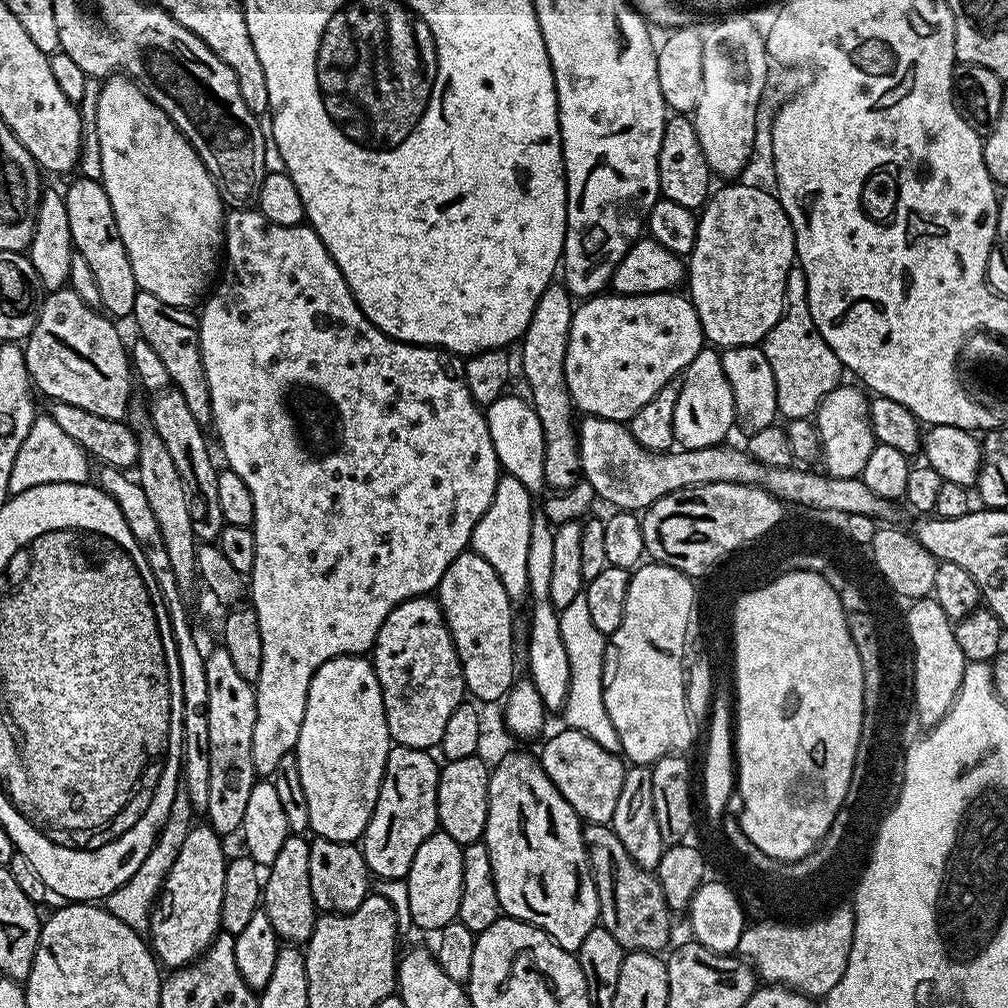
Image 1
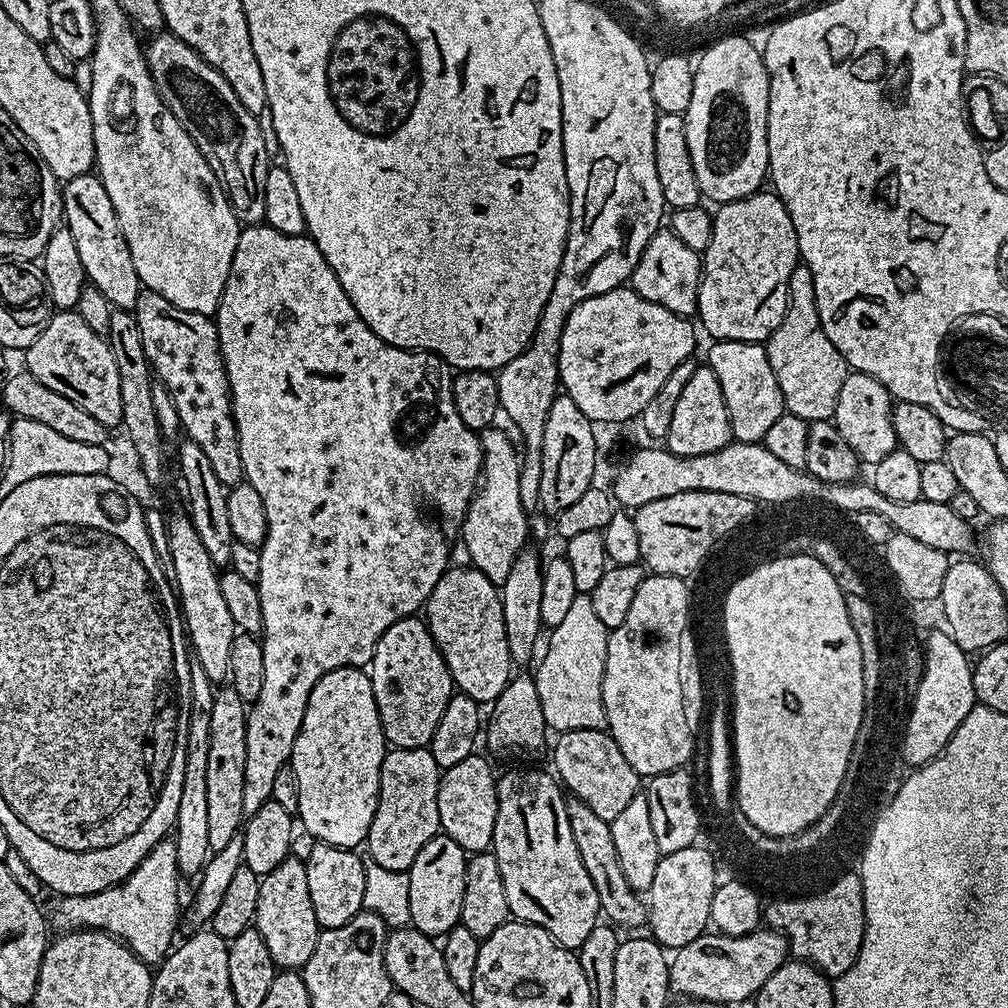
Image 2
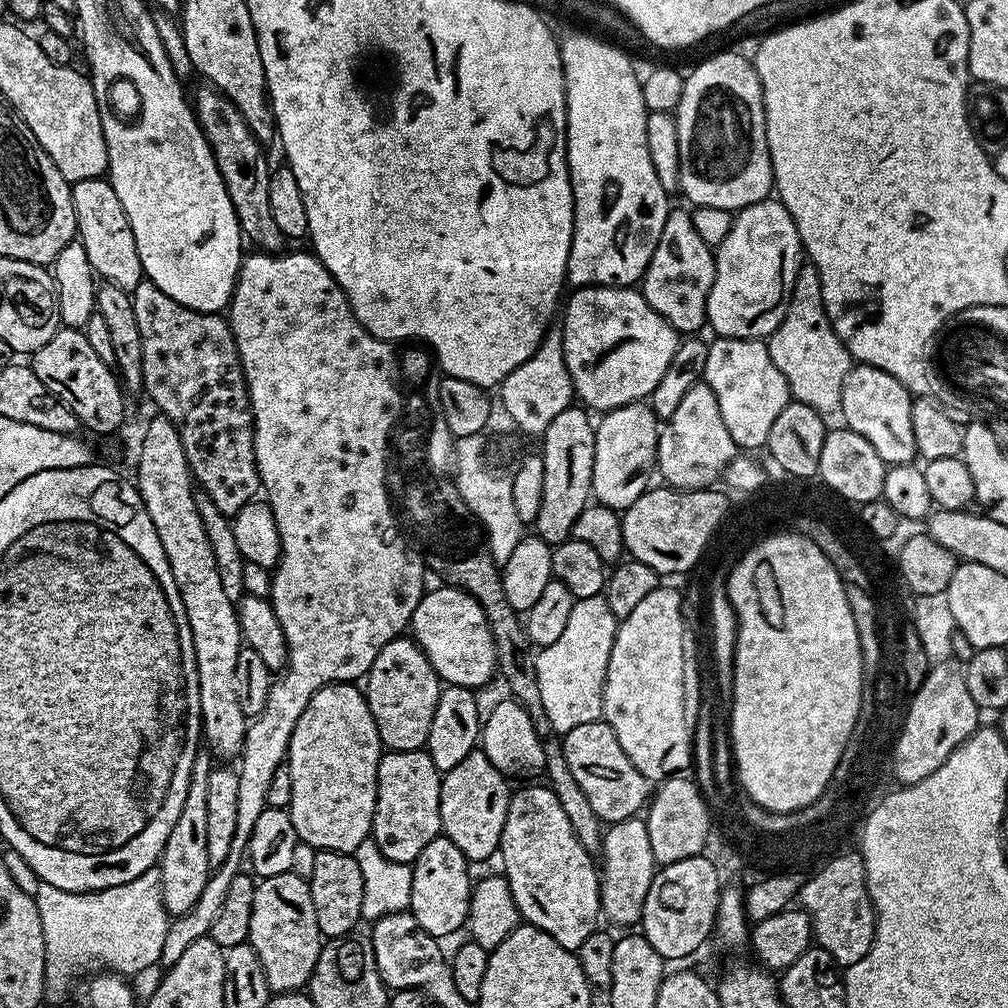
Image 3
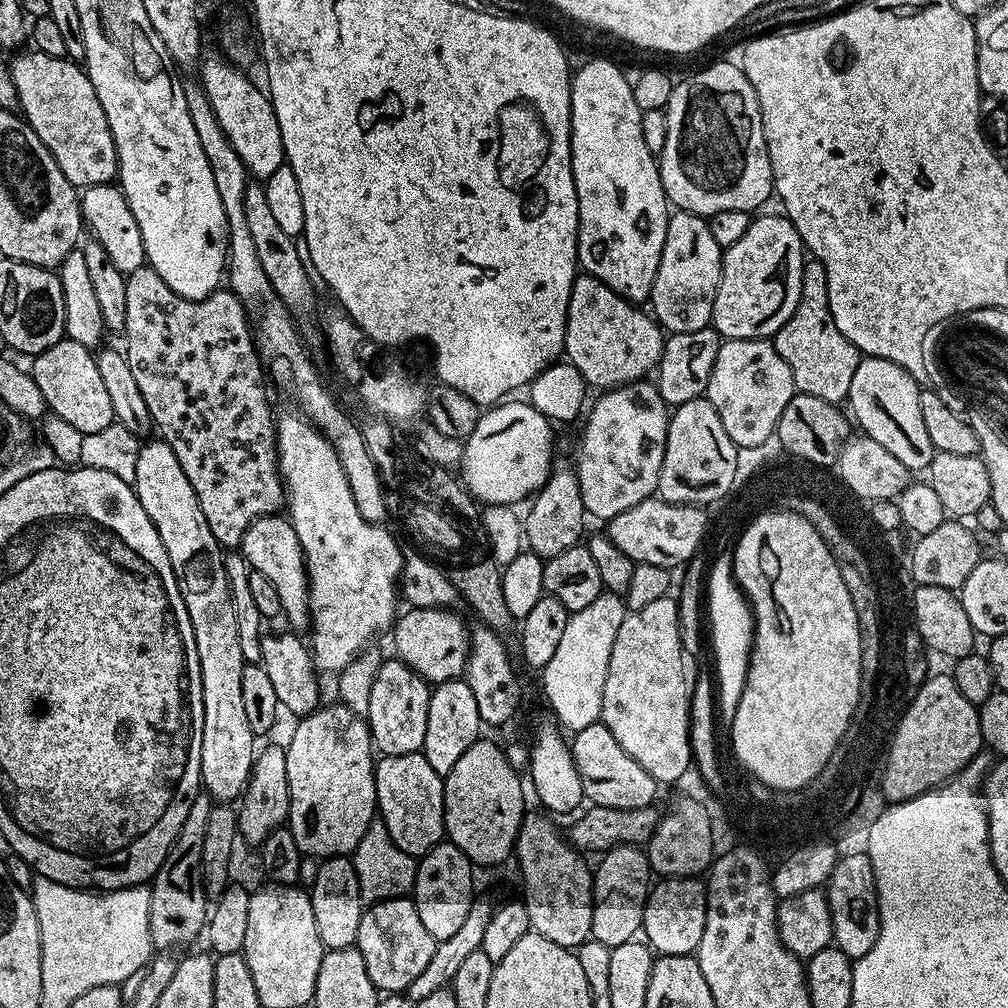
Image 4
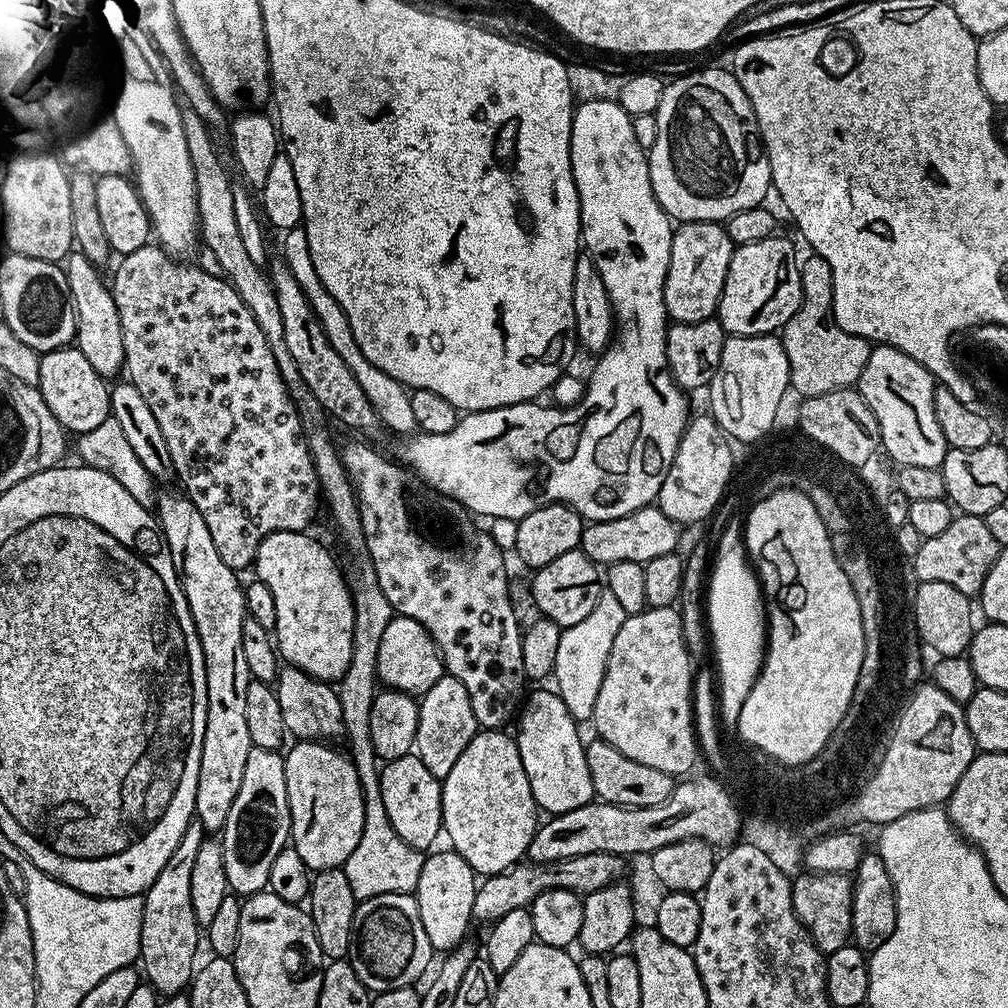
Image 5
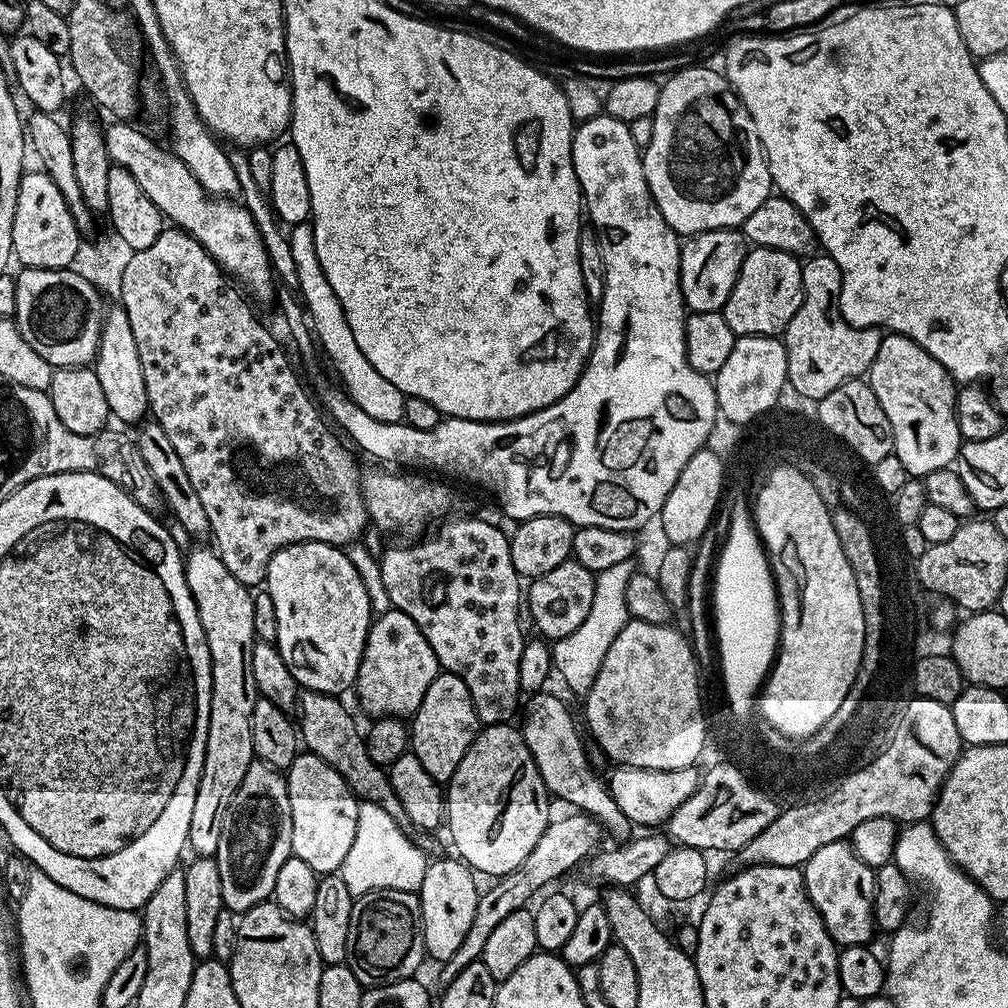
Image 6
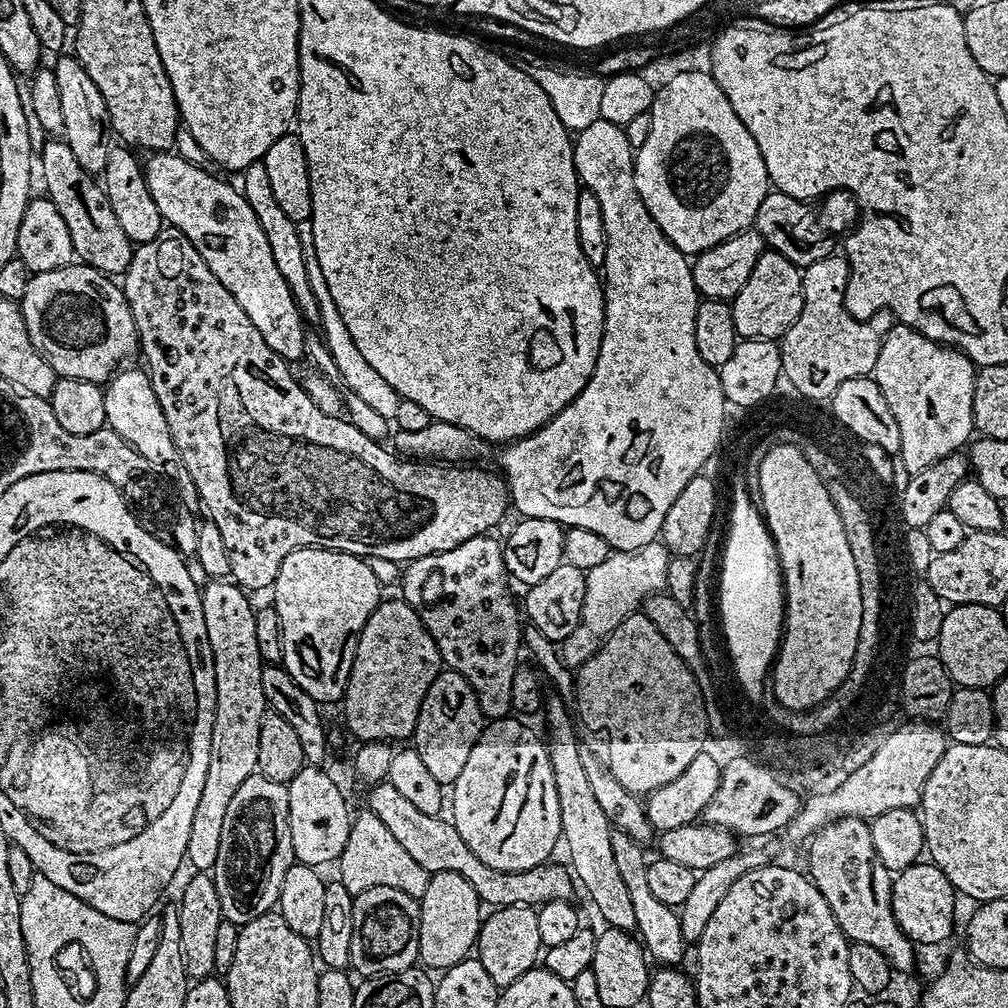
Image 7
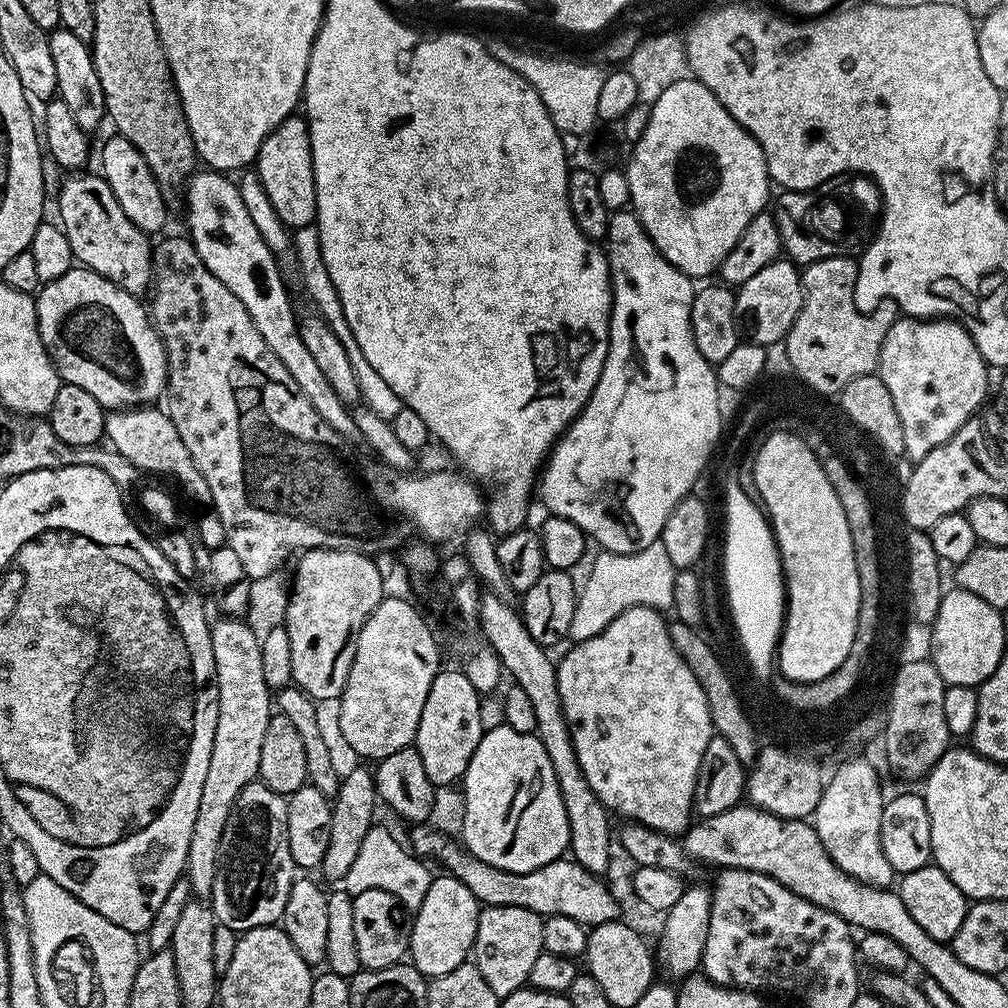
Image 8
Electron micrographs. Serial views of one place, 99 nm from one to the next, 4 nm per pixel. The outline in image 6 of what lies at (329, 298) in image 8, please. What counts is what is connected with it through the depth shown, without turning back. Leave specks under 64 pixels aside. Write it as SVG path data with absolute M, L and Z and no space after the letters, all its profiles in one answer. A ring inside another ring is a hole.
M311 223L297 224L292 232L292 264L296 267L296 284L298 295L306 309L310 327L318 341L319 347L324 348L334 371L340 375L339 383L348 397L351 398L370 418L378 418L378 422L399 424L404 419L404 392L394 386L366 362L366 354L362 354L358 342L354 342L354 334L350 330L350 322L346 322L346 314L342 310L342 302L338 302L338 294L330 290L330 282L326 282L326 274L322 274L322 266L318 262L318 254L314 250L314 234Z

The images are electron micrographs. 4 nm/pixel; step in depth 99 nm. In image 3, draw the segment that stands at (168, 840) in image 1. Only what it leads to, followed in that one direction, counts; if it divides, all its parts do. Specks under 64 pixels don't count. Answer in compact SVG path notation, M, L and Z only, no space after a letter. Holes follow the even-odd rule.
M159 867L146 870L146 874L138 874L138 878L122 886L104 888L101 892L67 892L58 890L58 886L41 882L34 899L38 914L42 918L44 935L44 987L51 999L52 996L56 1000L62 999L67 994L72 979L83 972L96 974L107 970L125 978L133 978L132 976L138 975L139 972L160 964L170 917L164 908Z

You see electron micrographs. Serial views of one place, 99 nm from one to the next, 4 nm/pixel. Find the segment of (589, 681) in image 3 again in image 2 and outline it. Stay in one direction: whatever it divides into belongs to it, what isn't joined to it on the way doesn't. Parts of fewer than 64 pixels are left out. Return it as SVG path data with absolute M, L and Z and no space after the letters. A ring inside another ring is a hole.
M588 594L576 595L564 620L551 629L548 649L534 677L545 722L553 733L607 729L608 719L602 702L602 678L609 631L606 626L602 626L602 618L598 618L592 597Z

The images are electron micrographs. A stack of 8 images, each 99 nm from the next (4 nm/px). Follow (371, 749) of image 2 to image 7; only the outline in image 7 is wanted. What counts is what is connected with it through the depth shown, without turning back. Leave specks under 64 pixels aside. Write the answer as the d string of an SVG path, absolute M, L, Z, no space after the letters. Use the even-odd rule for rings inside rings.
M305 766L294 777L288 786L288 801L290 802L290 838L294 842L294 854L301 864L321 866L339 861L342 850L348 841L348 835L352 829L353 817L348 816L348 804L340 793L340 788L324 773L325 769L320 766Z

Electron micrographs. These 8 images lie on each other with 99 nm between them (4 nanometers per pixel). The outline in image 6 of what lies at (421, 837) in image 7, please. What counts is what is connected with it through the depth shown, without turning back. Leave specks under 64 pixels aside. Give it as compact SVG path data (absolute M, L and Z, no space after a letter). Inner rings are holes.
M301 691L298 701L298 735L303 747L311 755L322 758L322 762L334 766L334 770L342 774L349 790L356 795L357 801L374 802L382 806L390 818L403 821L402 802L398 802L398 794L394 794L394 786L388 781L387 771L370 758L365 733L356 725L355 718L348 713L342 701L324 692Z

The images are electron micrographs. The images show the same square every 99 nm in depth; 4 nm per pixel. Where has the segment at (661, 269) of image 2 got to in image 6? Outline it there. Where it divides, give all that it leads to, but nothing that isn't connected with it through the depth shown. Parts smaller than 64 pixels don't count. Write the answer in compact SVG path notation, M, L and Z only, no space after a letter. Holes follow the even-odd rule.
M719 228L687 237L680 245L680 285L685 309L689 313L721 311L724 303L730 298L730 290L734 290L734 282L738 282L742 262L747 258L749 251L750 245L744 239L743 231L735 228Z

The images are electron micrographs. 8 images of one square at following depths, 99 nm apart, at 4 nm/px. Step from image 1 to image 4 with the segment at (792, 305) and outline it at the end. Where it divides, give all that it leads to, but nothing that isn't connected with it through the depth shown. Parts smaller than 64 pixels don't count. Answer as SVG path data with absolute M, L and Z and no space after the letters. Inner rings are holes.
M805 259L798 306L776 332L774 343L778 354L782 354L782 362L790 366L797 393L822 398L834 405L847 401L850 381L854 378L854 370L858 370L862 354L849 342L846 334L834 326L834 318L830 314L826 270L820 260Z

